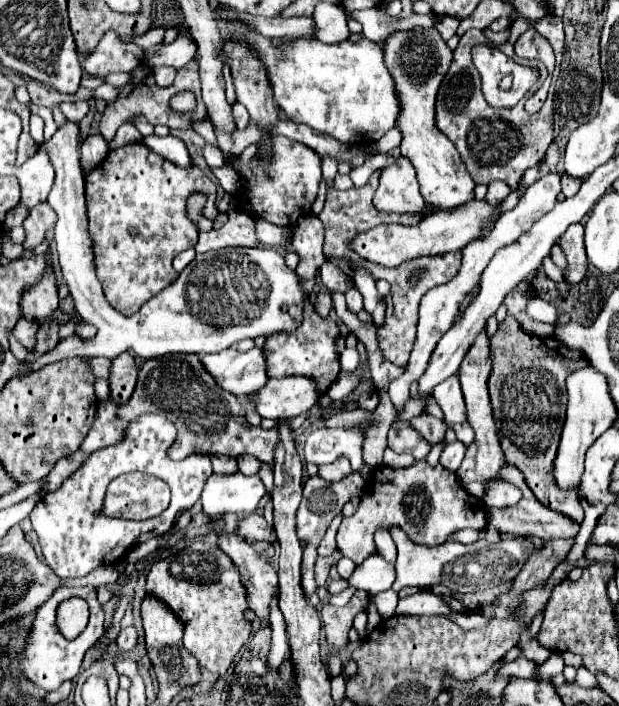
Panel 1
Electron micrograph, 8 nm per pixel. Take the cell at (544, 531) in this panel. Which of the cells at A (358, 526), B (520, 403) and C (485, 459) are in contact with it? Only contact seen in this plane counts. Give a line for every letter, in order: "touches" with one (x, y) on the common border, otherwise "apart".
A: touches (486, 515)
B: touches (539, 500)
C: touches (502, 469)

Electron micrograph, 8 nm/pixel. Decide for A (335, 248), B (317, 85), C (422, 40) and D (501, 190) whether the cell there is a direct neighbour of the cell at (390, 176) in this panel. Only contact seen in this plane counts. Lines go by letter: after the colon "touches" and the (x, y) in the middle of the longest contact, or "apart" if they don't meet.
A: touches (387, 211)
B: apart
C: touches (417, 182)
D: apart

